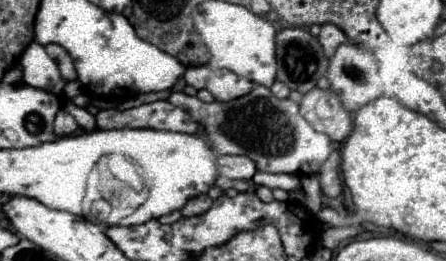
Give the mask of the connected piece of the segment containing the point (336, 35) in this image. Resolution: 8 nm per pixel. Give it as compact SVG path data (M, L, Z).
M327 23L327 25L321 25L319 43L321 43L321 47L323 47L325 55L327 55L327 57L331 57L331 55L333 55L333 51L335 51L339 45L347 43L347 35L345 35L339 27L335 27L335 25Z

